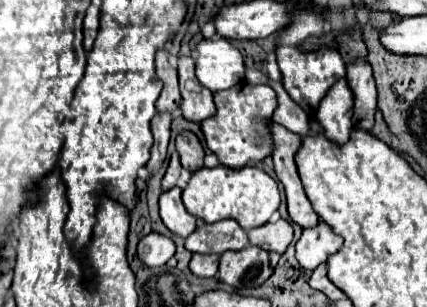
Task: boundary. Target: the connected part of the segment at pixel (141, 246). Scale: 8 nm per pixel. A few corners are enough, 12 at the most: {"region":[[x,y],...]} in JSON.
{"region":[[148,233],[138,243],[138,257],[148,267],[166,265],[174,241]]}

